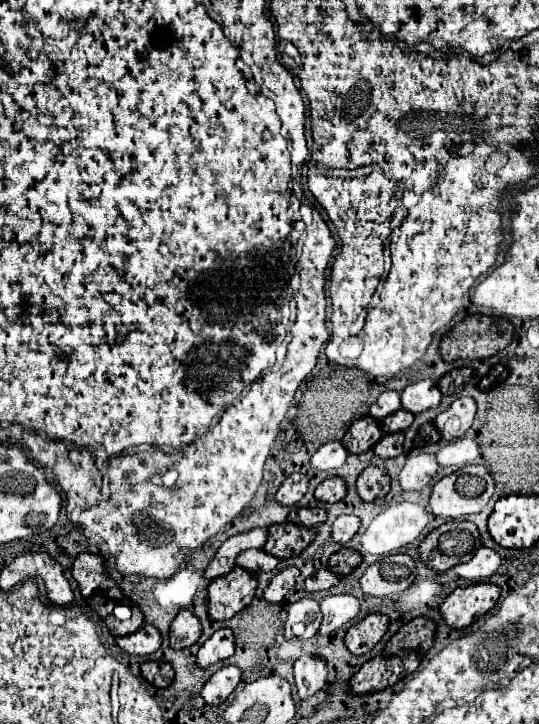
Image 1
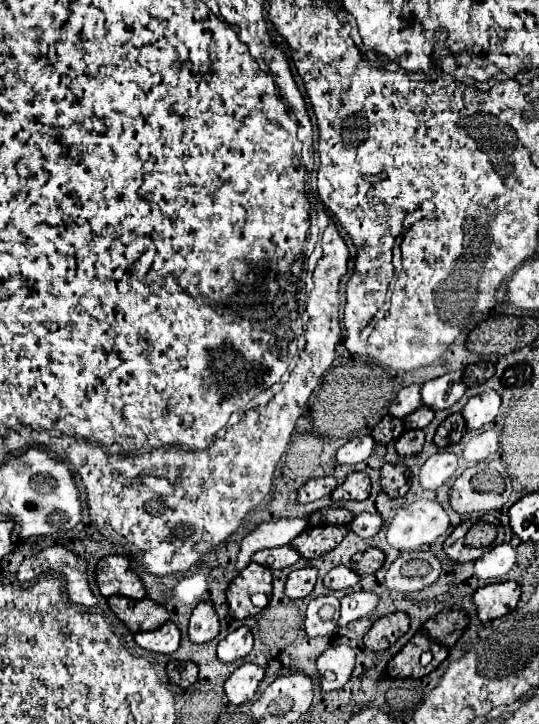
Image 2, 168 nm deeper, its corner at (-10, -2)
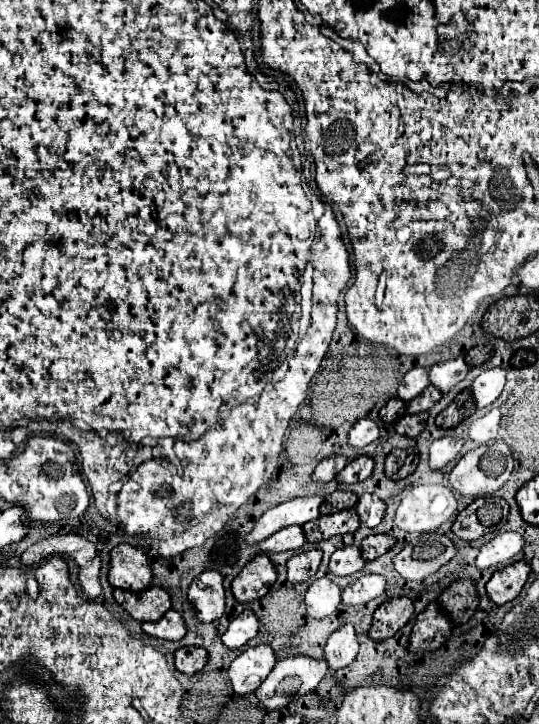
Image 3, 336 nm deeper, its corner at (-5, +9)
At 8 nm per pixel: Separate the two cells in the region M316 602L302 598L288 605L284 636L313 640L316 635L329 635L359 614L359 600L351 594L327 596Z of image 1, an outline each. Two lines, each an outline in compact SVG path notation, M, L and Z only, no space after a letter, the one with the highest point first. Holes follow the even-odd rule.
M337 594L320 600L322 621L318 635L329 635L359 614L359 600L351 594Z
M302 598L288 605L287 619L285 621L284 636L313 640L318 635L322 621L320 603L310 598Z

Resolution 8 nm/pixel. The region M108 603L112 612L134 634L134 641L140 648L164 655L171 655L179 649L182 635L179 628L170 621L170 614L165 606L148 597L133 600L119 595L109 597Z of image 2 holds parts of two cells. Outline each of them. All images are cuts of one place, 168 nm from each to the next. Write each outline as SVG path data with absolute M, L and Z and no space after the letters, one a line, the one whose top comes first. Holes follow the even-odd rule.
M115 595L109 597L108 603L112 612L134 635L137 635L137 632L161 628L163 624L170 621L170 614L165 606L148 597L133 600Z
M167 621L161 628L137 632L134 635L134 641L140 648L164 655L175 653L181 639L179 628L171 621Z

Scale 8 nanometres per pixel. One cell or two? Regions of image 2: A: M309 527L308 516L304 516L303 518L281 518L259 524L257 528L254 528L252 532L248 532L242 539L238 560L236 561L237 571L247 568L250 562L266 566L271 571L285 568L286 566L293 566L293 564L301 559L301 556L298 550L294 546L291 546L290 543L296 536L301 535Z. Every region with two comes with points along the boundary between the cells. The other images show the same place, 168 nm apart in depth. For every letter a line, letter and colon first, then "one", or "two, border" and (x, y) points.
A: two, border (289, 545), (277, 545), (275, 547), (259, 549), (251, 557), (252, 561)

